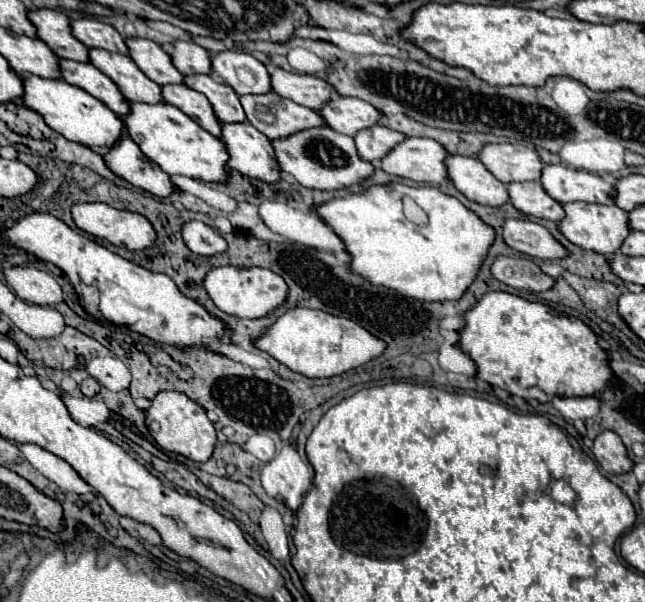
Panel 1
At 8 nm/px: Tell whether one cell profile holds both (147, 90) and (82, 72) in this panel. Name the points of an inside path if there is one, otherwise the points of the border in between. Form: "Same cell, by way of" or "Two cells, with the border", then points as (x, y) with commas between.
Two cells, with the border (89, 62), (114, 81), (118, 89), (120, 89), (120, 93), (127, 100)

